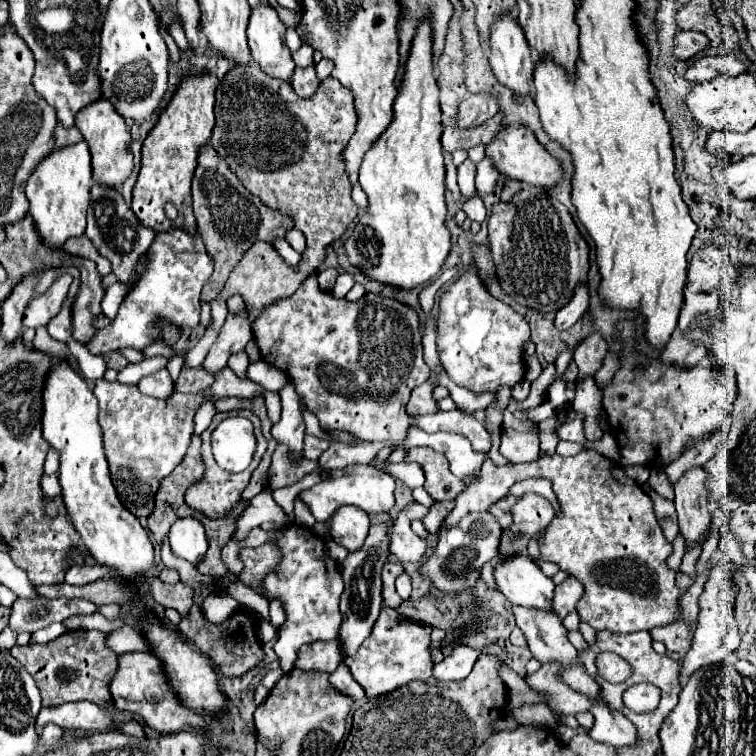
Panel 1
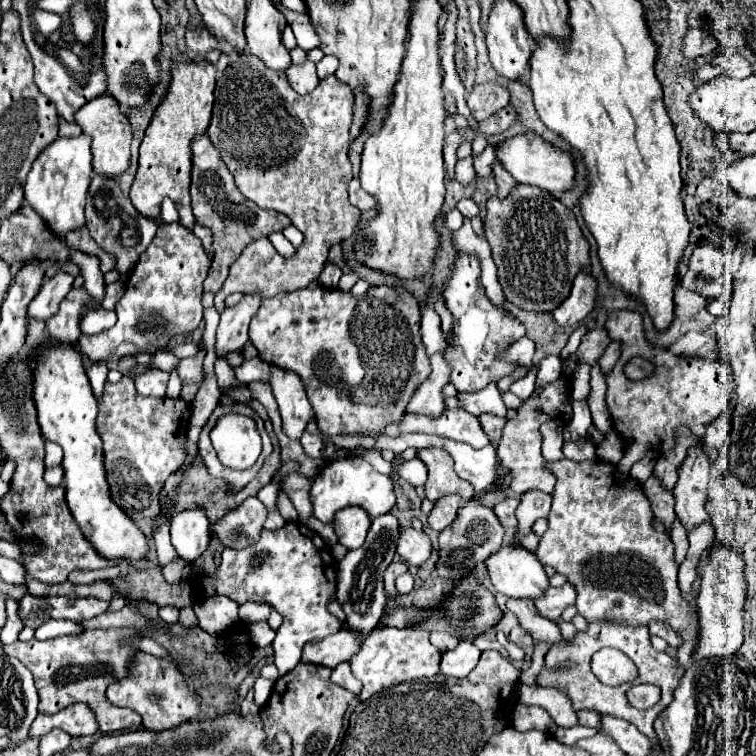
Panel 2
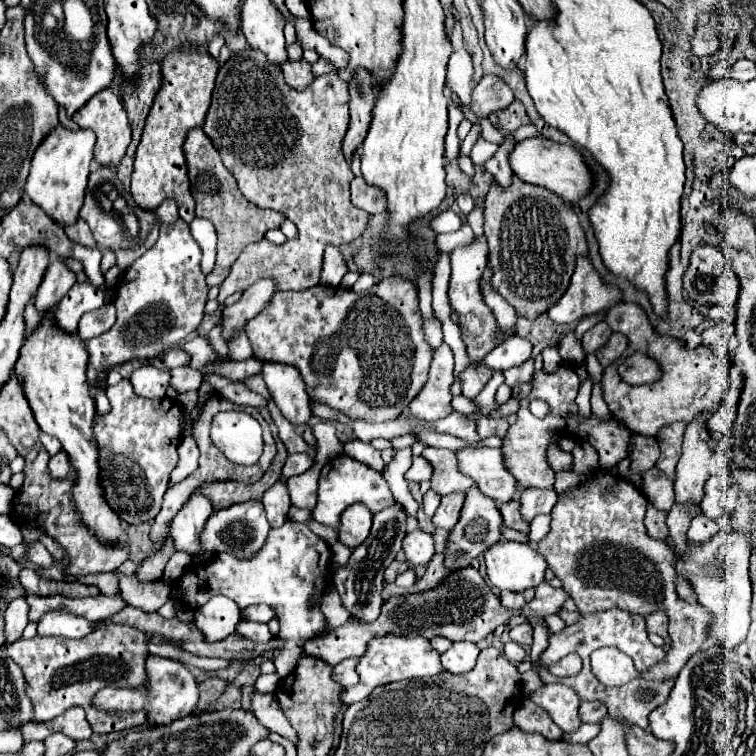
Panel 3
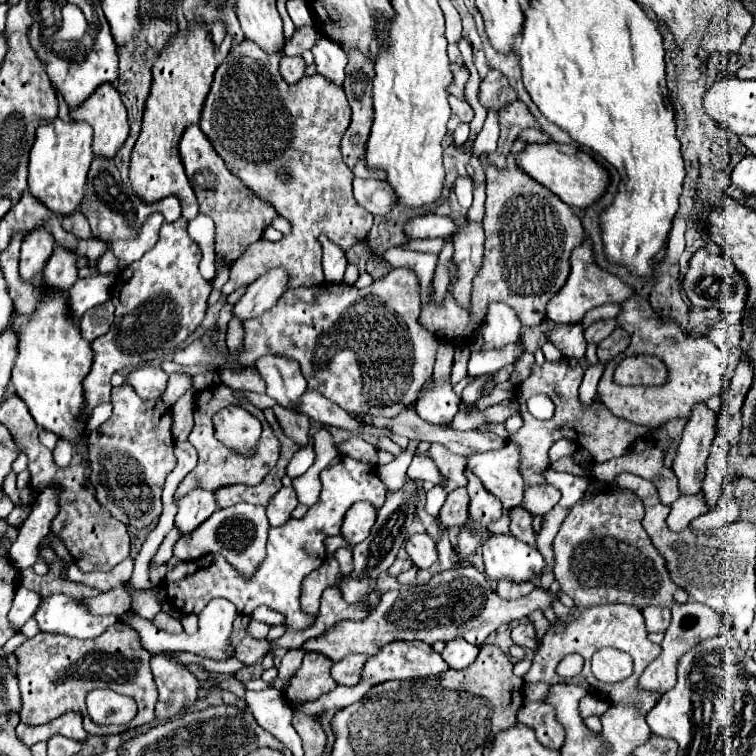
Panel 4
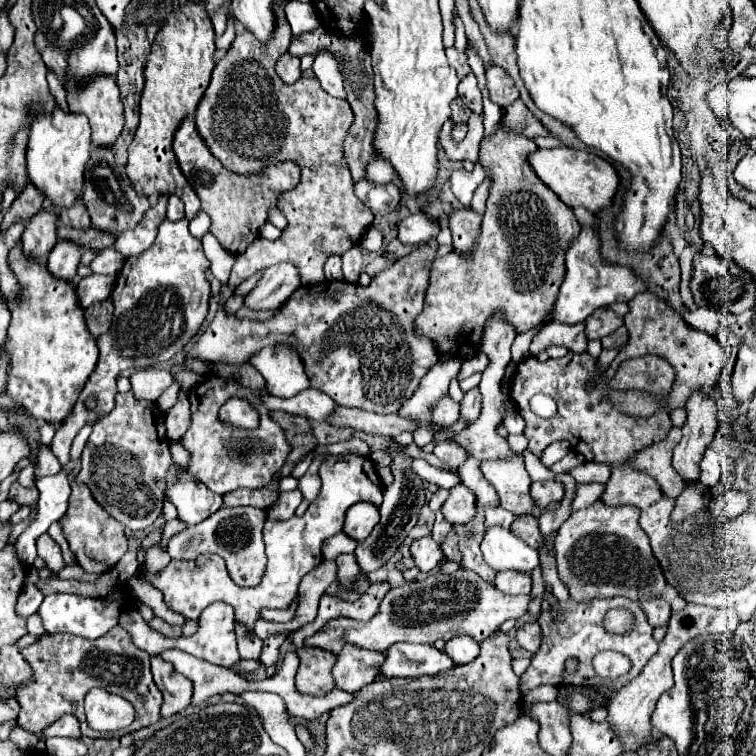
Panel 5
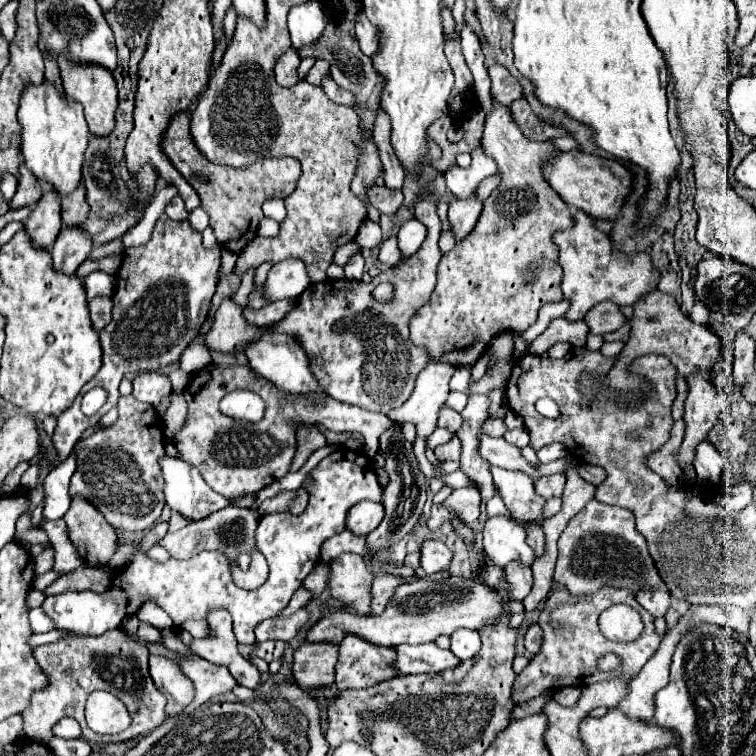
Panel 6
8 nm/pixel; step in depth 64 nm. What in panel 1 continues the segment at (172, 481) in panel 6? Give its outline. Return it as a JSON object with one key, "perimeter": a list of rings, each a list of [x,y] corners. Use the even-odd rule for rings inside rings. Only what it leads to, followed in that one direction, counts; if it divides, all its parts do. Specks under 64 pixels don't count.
{"perimeter":[[[194,516],[178,518],[168,532],[168,540],[172,552],[192,564],[198,564],[208,550],[204,524]]]}

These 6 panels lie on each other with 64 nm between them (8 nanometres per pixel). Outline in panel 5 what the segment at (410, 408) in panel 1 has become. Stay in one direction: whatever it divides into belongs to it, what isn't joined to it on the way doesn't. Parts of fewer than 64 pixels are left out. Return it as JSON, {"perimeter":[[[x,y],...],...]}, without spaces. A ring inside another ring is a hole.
{"perimeter":[[[444,396],[432,412],[434,424],[444,428],[450,428],[454,422],[458,422],[458,418],[460,418],[460,404],[454,402],[450,396]]]}

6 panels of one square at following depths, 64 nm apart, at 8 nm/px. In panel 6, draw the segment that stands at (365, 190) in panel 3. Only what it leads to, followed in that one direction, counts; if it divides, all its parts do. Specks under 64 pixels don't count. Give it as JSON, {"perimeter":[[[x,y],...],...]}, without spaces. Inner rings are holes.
{"perimeter":[[[374,186],[370,188],[370,200],[382,214],[394,214],[402,206],[402,192],[390,190],[386,186]]]}

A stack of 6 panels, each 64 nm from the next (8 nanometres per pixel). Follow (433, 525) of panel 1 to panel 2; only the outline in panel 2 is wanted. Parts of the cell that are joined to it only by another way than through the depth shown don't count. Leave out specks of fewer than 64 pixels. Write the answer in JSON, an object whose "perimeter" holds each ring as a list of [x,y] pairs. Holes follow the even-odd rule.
{"perimeter":[[[448,494],[448,496],[442,496],[440,500],[436,500],[436,506],[428,516],[430,528],[434,528],[438,532],[448,528],[456,520],[456,512],[460,508],[460,502],[462,502],[460,494]]]}

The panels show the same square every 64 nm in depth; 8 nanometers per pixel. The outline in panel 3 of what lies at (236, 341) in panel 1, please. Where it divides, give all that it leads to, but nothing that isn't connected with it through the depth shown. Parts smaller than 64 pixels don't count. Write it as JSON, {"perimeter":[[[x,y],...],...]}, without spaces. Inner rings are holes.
{"perimeter":[[[262,278],[258,282],[252,284],[252,288],[244,290],[242,298],[234,304],[234,306],[226,306],[222,310],[222,324],[224,324],[224,340],[230,340],[230,336],[234,334],[234,330],[244,328],[246,322],[254,316],[258,316],[272,300],[272,296],[276,294],[276,284],[270,278]]]}

